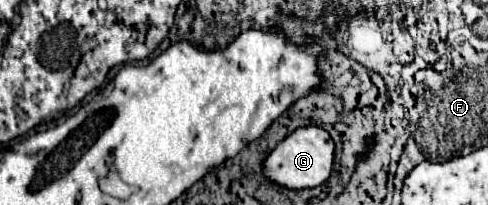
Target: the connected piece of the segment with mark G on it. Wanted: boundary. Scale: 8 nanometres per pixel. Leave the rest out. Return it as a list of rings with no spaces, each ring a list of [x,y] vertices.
[[[301,127],[293,131],[289,137],[285,137],[265,159],[263,173],[277,185],[283,185],[287,189],[311,189],[327,181],[333,169],[333,151],[335,143],[331,141],[331,135],[323,127]]]

